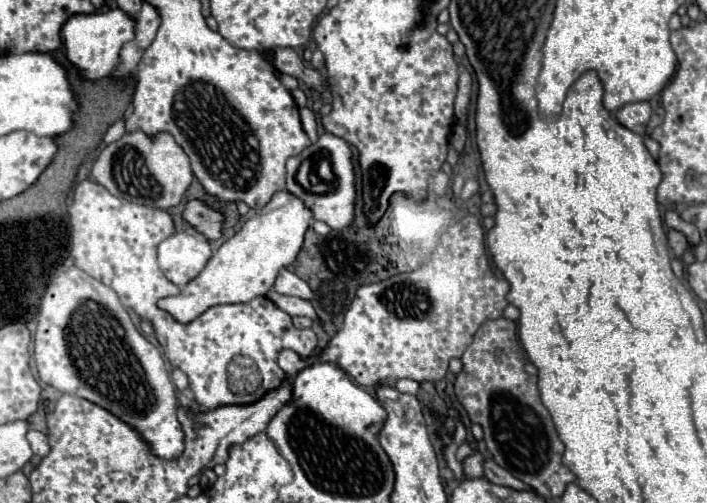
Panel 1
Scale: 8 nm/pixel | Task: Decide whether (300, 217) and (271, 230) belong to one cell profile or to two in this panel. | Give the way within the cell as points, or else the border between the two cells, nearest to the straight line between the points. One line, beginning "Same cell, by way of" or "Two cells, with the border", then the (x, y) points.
Same cell, by way of (286, 224)

